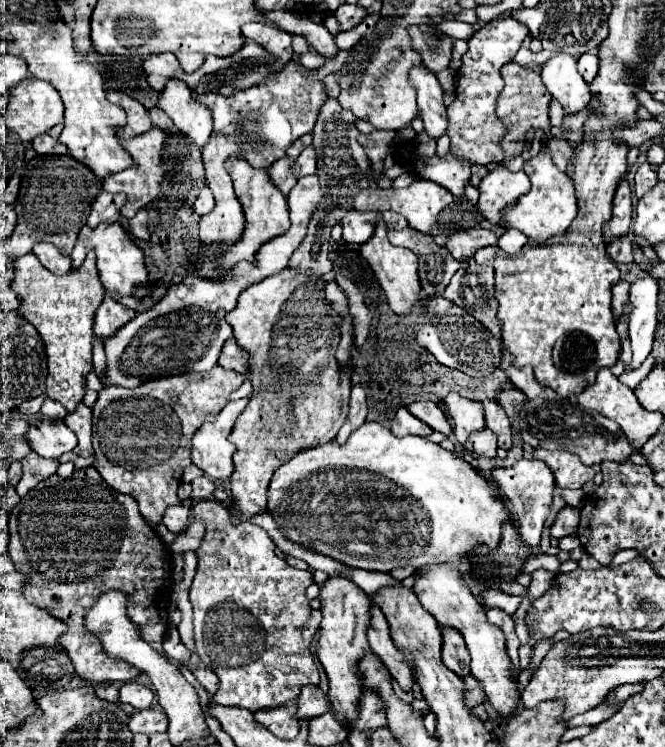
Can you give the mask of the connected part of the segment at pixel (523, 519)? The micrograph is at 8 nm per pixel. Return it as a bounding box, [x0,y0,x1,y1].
[492,459,556,553]

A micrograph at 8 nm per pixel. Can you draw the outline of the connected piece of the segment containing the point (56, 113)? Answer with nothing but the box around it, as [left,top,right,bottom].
[6,77,64,141]

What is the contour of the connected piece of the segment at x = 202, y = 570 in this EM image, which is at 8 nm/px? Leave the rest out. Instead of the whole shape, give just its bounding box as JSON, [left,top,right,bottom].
[190,501,320,713]

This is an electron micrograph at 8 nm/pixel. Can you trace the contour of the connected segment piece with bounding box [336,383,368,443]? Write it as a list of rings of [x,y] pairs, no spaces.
[[[356,383],[352,387],[352,397],[350,397],[350,411],[348,417],[344,421],[344,425],[340,427],[338,435],[336,435],[336,443],[344,443],[348,439],[348,435],[358,429],[364,421],[366,421],[366,413],[368,413],[368,403],[366,403],[366,391],[360,383]]]

